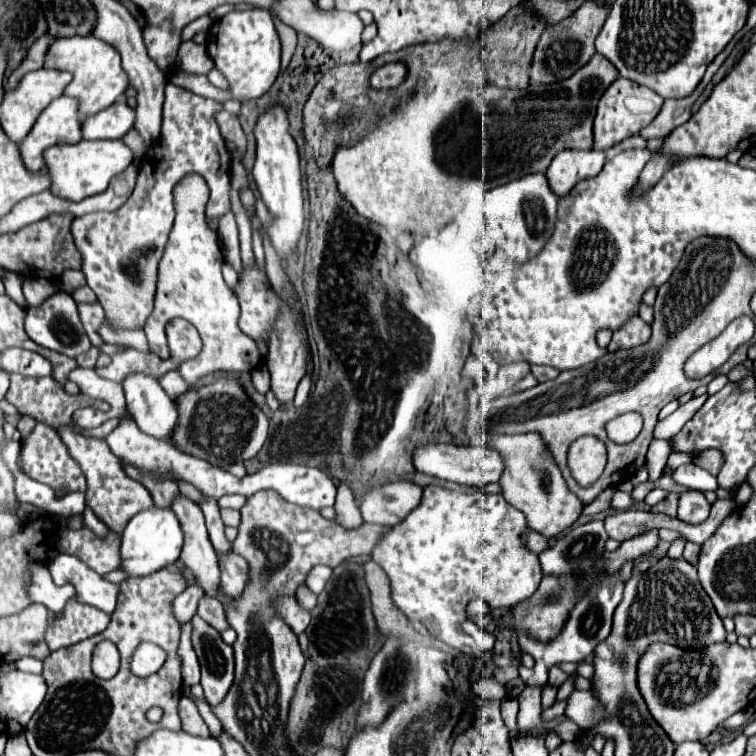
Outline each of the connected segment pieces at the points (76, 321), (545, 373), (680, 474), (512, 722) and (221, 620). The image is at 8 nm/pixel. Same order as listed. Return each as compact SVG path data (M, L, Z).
M58 291L52 295L52 299L44 301L44 305L38 305L36 309L28 307L28 315L26 315L26 333L28 337L46 347L46 349L52 349L52 351L58 351L58 353L64 353L68 357L78 357L80 353L86 353L92 343L82 327L82 321L80 321L80 315L78 315L78 305L76 301L72 299L72 295L64 293L64 291Z
M532 365L532 375L538 381L548 381L548 379L556 379L560 375L560 369L550 367L550 365Z
M688 463L688 465L682 465L674 471L672 479L676 483L682 483L686 487L692 487L692 489L698 489L698 491L716 491L718 489L718 481L714 475L710 475L706 469L700 469L696 467L694 463Z
M505 698L501 703L501 715L508 725L510 738L516 735L518 710L519 703L515 698Z
M202 597L200 603L198 603L198 615L210 623L216 631L224 631L228 627L228 621L226 621L226 613L224 613L224 605L214 599L214 597Z

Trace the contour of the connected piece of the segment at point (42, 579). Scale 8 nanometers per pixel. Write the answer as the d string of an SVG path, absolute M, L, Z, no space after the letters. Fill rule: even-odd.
M38 565L36 569L32 569L34 573L28 575L28 595L32 597L32 601L44 603L48 605L50 611L60 611L64 609L66 601L72 597L74 589L72 585L62 585L58 587L52 581L52 575L48 571L48 565Z

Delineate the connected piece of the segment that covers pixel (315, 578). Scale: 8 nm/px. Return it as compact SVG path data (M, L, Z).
M316 565L310 569L308 577L306 577L306 585L318 595L322 589L324 589L324 583L330 579L332 575L332 569L330 567L324 567L324 565Z

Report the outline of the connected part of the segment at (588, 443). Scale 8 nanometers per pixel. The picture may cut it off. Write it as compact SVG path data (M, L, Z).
M580 437L572 443L568 451L568 465L574 479L588 487L592 485L604 471L606 465L606 447L596 437Z

